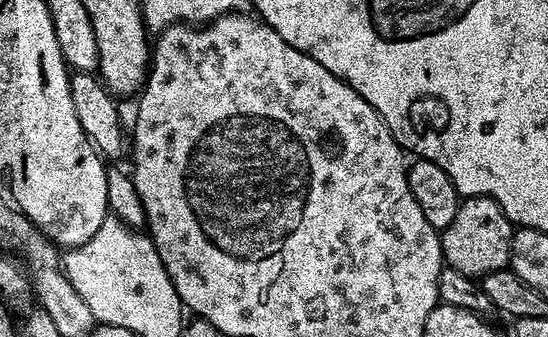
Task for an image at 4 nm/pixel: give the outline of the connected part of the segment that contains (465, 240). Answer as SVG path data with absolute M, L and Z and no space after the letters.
M465 197L454 215L450 227L440 233L440 246L447 268L462 271L462 275L482 279L488 273L509 268L512 256L514 226L502 207L492 197Z

